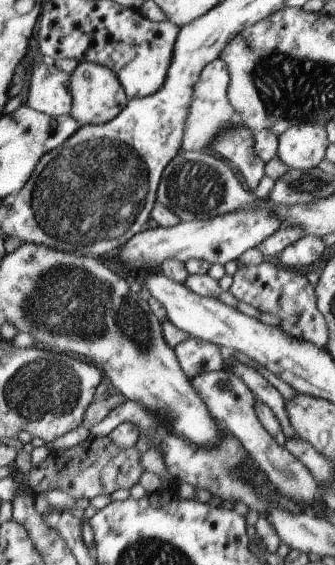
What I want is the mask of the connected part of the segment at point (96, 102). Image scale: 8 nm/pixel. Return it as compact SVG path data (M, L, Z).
M81 62L75 66L68 77L71 96L68 114L77 121L77 125L105 123L113 119L128 102L121 84L108 67L97 65L97 63Z

